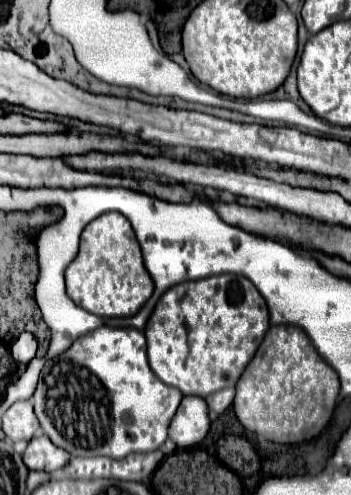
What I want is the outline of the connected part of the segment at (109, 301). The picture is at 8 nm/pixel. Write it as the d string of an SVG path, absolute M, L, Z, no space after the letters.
M102 214L84 228L80 252L66 268L66 292L80 308L100 318L134 316L152 296L154 280L144 266L136 234L122 214Z

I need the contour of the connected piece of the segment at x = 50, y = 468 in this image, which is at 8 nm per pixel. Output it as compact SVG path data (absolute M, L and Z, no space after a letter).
M46 436L32 438L24 452L24 464L30 470L42 470L48 474L62 470L62 466L66 466L68 460L70 460L70 454L66 454L66 450L54 446L50 442L50 438L46 438Z

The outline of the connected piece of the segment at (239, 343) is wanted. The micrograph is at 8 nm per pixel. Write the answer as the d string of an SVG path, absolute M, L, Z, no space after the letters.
M236 274L171 287L156 304L154 328L152 320L154 312L146 324L150 368L164 384L202 398L236 386L270 326L266 300L248 278Z

